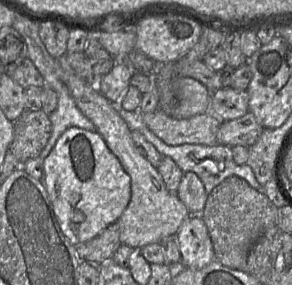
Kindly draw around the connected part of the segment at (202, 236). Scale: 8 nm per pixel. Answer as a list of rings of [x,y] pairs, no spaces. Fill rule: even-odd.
[[[189,216],[176,236],[181,263],[190,269],[202,269],[215,260],[208,229],[200,216]]]

